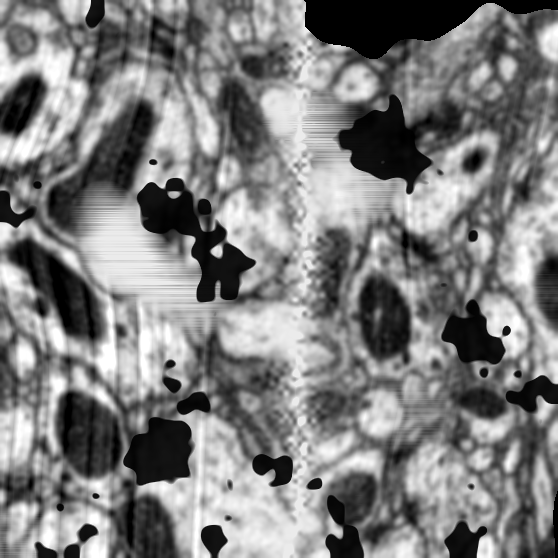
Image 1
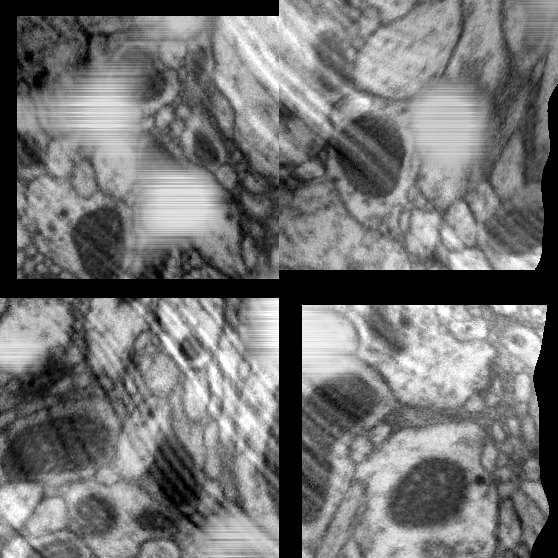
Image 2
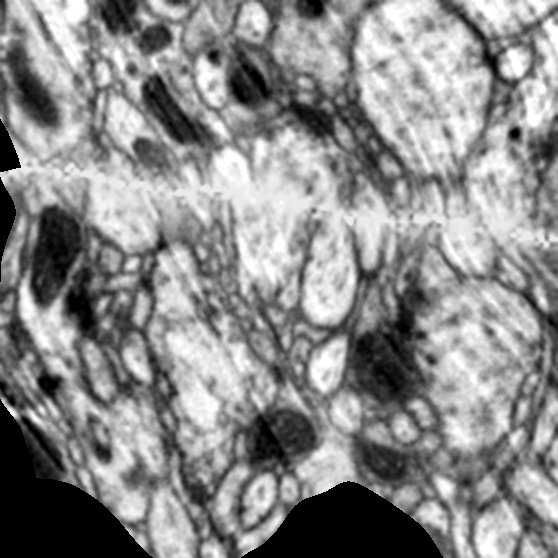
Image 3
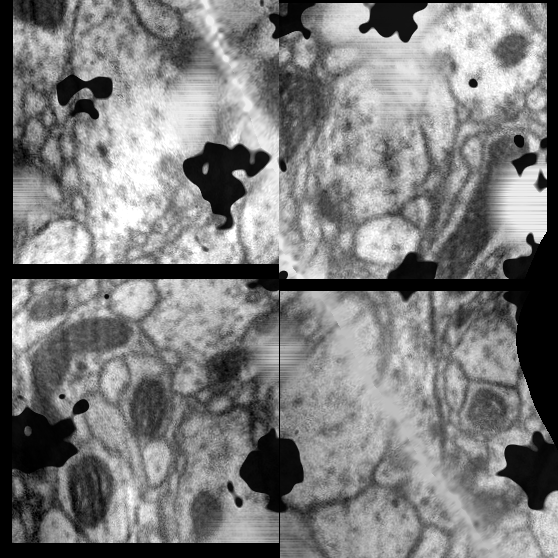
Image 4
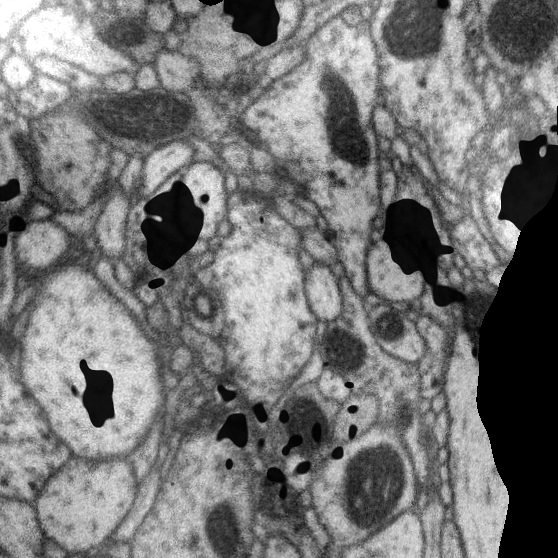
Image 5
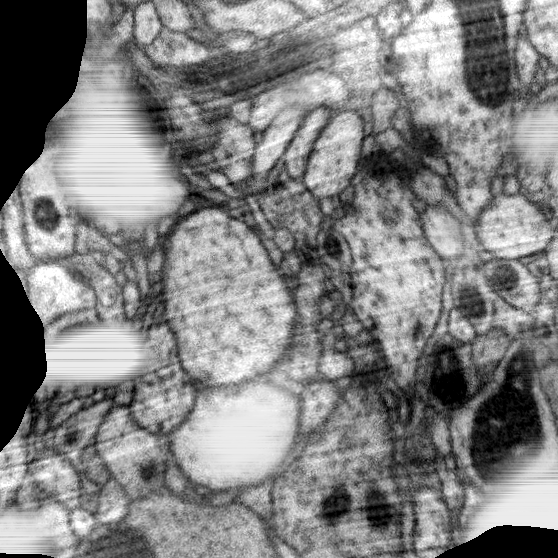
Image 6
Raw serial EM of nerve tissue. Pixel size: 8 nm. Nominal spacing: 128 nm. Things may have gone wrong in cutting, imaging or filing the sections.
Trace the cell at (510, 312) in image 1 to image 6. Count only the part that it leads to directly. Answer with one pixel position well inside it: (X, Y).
(511, 230)

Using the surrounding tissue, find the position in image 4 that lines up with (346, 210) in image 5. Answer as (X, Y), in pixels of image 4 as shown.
(128, 213)

